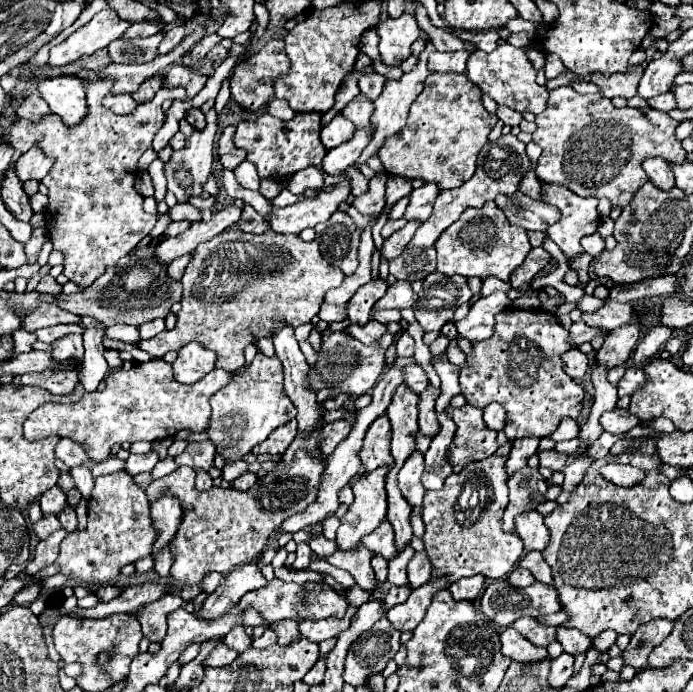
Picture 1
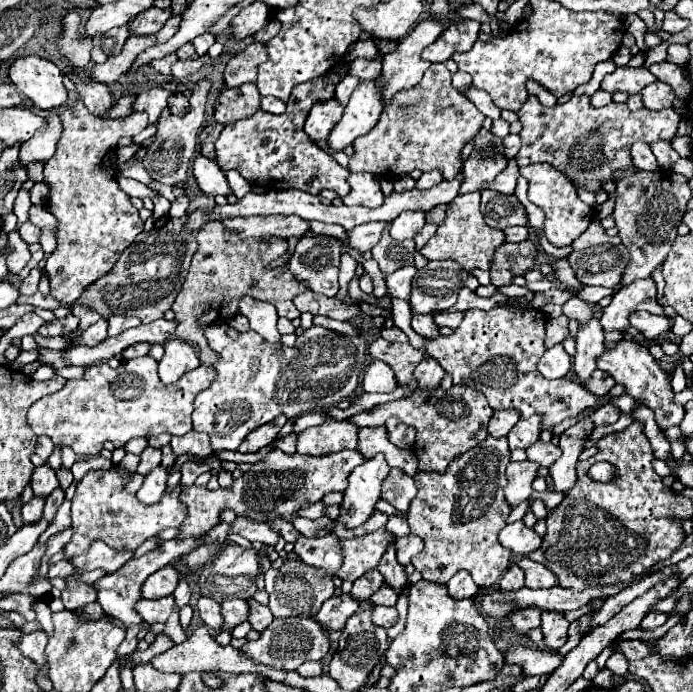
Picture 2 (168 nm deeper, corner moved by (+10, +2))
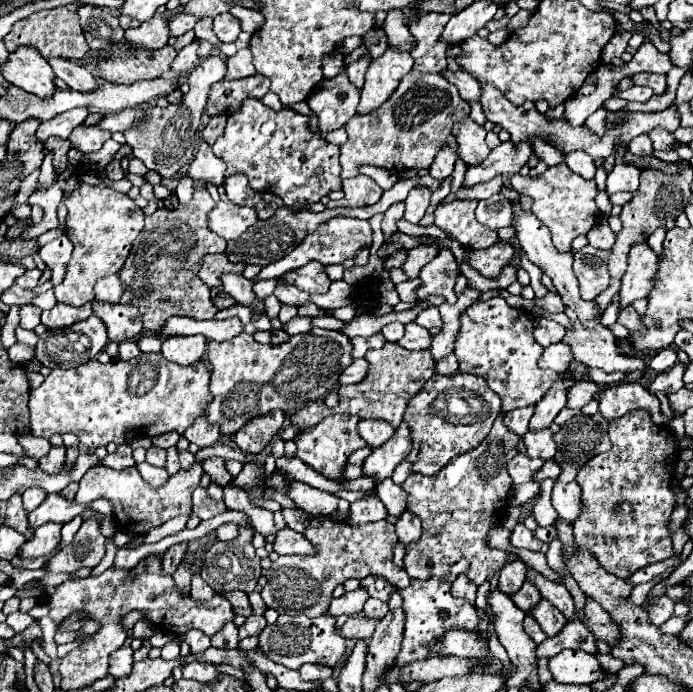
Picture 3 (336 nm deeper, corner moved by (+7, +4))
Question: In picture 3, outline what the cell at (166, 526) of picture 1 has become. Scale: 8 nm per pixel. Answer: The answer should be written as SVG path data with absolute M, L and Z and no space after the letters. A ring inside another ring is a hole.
M140 463L136 469L140 471L142 479L144 479L150 487L154 487L154 489L162 487L162 485L168 481L168 477L170 477L164 467L154 467L154 465L150 465L150 463Z

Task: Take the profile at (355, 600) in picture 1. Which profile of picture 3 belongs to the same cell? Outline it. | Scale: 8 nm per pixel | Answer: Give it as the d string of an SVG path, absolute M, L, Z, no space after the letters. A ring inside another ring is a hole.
M368 575L362 579L362 587L368 591L370 597L376 597L380 601L388 601L390 593L392 593L392 585L388 583L388 579L380 579L376 575Z

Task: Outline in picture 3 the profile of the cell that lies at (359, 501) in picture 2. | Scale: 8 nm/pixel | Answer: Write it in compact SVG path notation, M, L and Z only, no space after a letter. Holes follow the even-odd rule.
M402 423L396 429L396 433L392 435L392 439L388 439L382 447L374 449L366 457L366 461L364 461L364 475L366 477L374 477L376 483L384 481L386 477L392 475L394 467L408 457L410 449L412 449L410 429L406 427L406 423Z

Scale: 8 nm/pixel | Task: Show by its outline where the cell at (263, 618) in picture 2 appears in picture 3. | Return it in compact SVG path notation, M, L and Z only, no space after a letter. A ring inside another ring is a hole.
M230 591L230 593L222 593L222 595L228 597L228 601L232 603L234 611L236 611L238 615L244 615L244 617L254 615L252 605L250 605L250 601L248 601L248 595L246 595L244 591Z

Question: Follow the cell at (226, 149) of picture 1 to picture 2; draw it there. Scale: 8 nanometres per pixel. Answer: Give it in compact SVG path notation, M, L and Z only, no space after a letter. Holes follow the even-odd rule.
M209 123L201 135L199 135L199 143L201 143L201 153L209 159L215 159L215 139L219 137L223 125L221 123Z

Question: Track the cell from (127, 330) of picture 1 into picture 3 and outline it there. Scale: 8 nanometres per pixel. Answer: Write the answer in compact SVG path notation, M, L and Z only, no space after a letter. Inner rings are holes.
M92 315L84 321L78 321L78 323L70 325L70 327L50 329L48 333L40 335L38 345L36 345L36 359L44 367L50 367L50 369L78 367L78 365L84 365L90 359L94 359L100 351L104 351L106 345L108 345L108 335L104 331L104 323L100 323L100 319L96 319L96 315Z

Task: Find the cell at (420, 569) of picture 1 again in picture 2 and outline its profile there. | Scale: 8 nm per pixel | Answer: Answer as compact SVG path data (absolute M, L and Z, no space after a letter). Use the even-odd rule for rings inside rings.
M407 535L407 537L395 537L395 547L397 547L397 559L401 561L401 565L407 565L411 561L413 555L421 553L423 549L423 541L417 535Z

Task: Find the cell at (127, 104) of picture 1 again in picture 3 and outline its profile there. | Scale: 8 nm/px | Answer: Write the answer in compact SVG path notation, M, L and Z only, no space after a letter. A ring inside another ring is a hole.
M58 57L58 59L48 59L48 63L54 69L56 77L62 79L74 91L90 93L90 91L94 91L98 87L94 75L86 67L74 63L74 61L68 61L68 59L60 59Z

